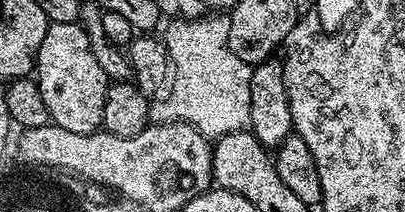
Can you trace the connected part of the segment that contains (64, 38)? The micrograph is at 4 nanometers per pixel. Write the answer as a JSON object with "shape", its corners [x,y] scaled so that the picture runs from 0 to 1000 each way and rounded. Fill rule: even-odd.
{"shape":[[[138,108],[114,132],[109,203],[99,203],[89,377],[99,410],[99,453],[119,500],[119,542],[131,585],[158,599],[158,618],[188,618],[188,637],[220,637],[252,608],[257,561],[257,467],[267,448],[274,387],[257,354],[257,316],[227,259],[227,222],[217,203],[217,165],[193,108]]]}

